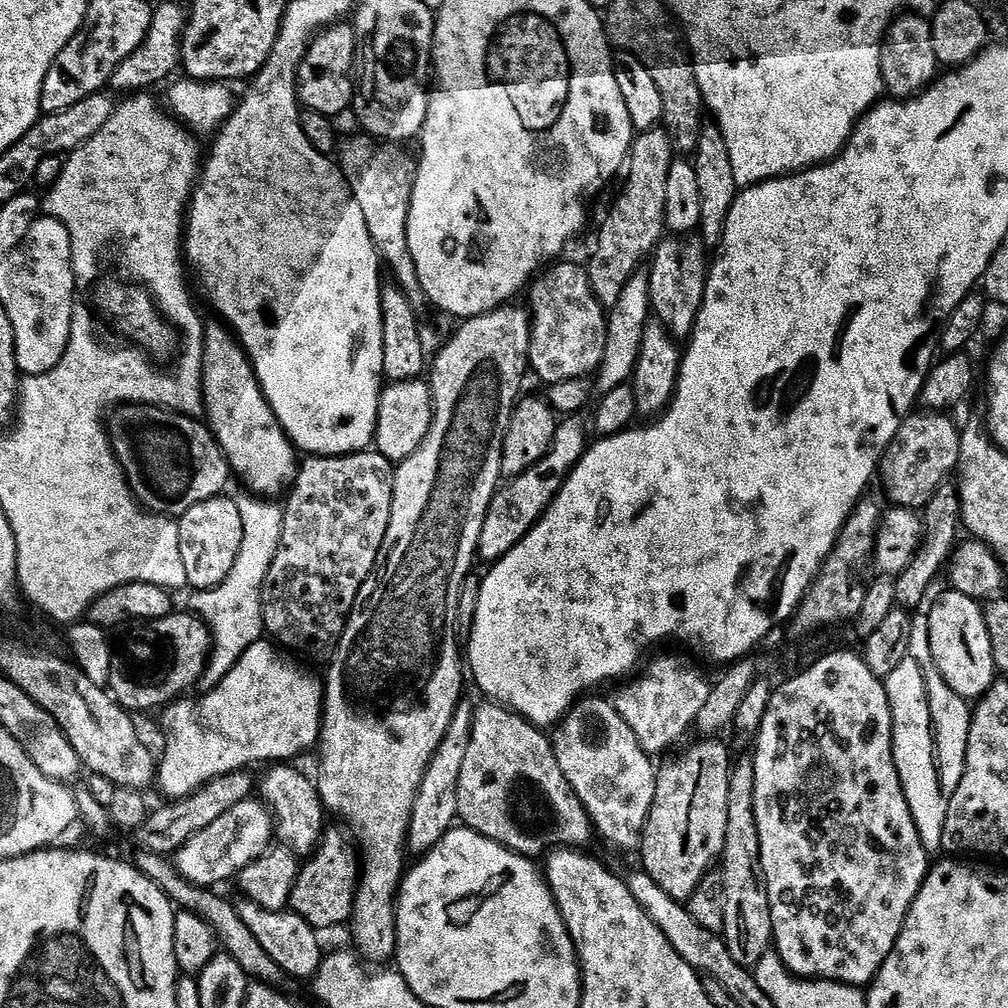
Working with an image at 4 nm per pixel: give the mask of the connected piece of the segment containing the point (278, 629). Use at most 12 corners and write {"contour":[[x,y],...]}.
{"contour":[[314,456],[283,505],[264,631],[335,653],[376,569],[396,468]]}

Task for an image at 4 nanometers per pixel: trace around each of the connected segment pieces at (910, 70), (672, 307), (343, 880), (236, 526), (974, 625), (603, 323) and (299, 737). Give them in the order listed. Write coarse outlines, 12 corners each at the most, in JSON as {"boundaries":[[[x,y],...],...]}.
{"boundaries":[[[902,14],[886,30],[880,73],[889,97],[912,100],[941,64],[931,23]],[[699,235],[660,241],[649,302],[677,341],[696,330],[710,256]],[[327,827],[289,900],[318,932],[352,917],[360,855]],[[227,495],[179,517],[189,589],[217,588],[242,550]],[[951,590],[927,613],[950,690],[976,702],[998,679],[984,608]],[[587,267],[531,285],[528,363],[548,386],[591,377],[608,318]],[[261,638],[171,705],[159,783],[317,747],[321,681]]]}

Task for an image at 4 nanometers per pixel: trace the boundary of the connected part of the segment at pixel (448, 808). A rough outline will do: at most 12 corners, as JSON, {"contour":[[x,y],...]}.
{"contour":[[460,702],[423,776],[406,841],[425,856],[458,818],[475,705]]}

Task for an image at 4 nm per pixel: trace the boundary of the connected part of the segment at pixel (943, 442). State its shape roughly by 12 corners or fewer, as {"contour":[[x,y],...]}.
{"contour":[[909,416],[880,461],[895,507],[924,509],[959,469],[962,428]]}

